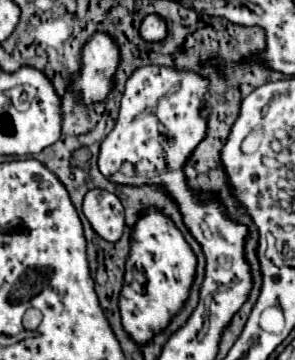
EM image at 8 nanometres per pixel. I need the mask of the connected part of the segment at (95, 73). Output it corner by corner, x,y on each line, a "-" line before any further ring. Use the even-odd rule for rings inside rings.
95,34
83,50
83,68
75,78
75,90
85,104
105,100
111,90
111,78
119,64
119,48
107,34

